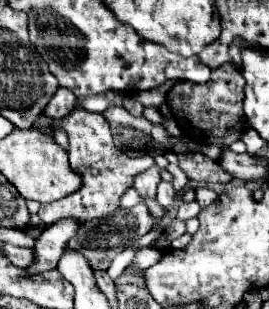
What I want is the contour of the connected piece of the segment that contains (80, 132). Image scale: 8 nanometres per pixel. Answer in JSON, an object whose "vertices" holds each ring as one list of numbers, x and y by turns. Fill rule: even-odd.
{"vertices":[[74,108,68,116,64,118,50,118,46,114,40,114,38,120,34,122,34,128,50,128,50,132,62,128,68,138,70,138,70,168,82,178,80,188,74,194,68,194,60,200,48,202,40,206,40,220,48,226,58,222,60,218,82,218,82,222,102,218,118,208,120,194,132,186,134,174,140,174,142,170,154,166,154,158,149,154,128,158,122,150,118,150,112,142,110,126,106,126,106,118,96,112,88,112,84,108]]}

